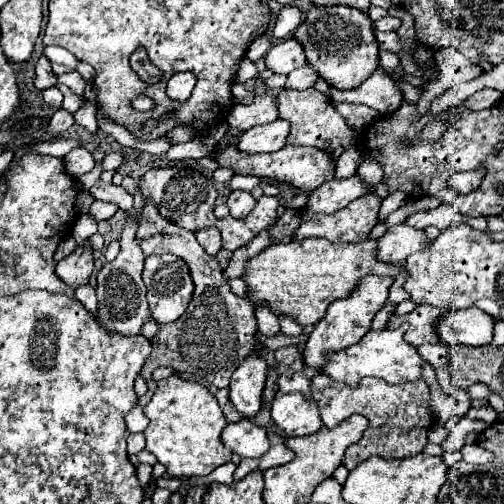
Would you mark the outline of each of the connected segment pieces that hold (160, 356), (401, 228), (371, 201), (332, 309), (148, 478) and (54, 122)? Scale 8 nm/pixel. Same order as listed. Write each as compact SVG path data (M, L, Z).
M145 200L139 216L137 242L145 256L171 252L181 260L185 260L189 266L191 278L195 282L195 292L187 306L185 316L181 316L181 320L173 324L161 326L159 332L151 338L153 350L145 360L145 366L141 368L141 376L145 378L149 390L145 396L139 398L139 406L145 406L155 394L155 382L151 380L151 372L159 366L169 366L169 368L175 368L177 372L199 374L209 384L217 388L227 388L233 370L241 364L241 360L245 360L245 356L253 354L259 348L259 342L255 340L257 320L255 320L253 308L249 308L249 300L239 298L231 292L227 280L223 278L221 266L213 256L209 256L201 248L201 244L197 244L195 234L165 220L159 214L157 206L149 200Z
M397 224L387 228L387 232L377 238L377 260L387 264L403 264L413 252L427 248L425 232L415 230L407 224Z
M367 194L333 214L301 214L301 224L293 240L315 236L329 242L361 242L377 224L379 206L381 198L377 194Z
M363 276L359 280L359 290L353 290L349 298L343 298L333 301L328 309L327 316L321 318L315 324L315 330L309 334L309 340L305 344L305 366L309 368L317 368L321 370L321 366L325 364L325 354L327 352L337 352L343 350L351 344L357 344L369 330L371 330L371 322L375 318L375 314L385 306L387 296L389 296L389 288L393 284L391 276Z
M137 464L136 468L136 475L137 478L139 478L141 488L145 490L145 496L151 496L151 488L149 488L149 484L153 482L153 476L151 476L153 466L151 466L151 464Z
M61 108L61 110L57 110L57 112L51 116L51 120L49 120L49 124L47 124L45 130L49 130L49 134L57 136L57 134L61 134L63 130L67 130L73 122L75 122L75 120L73 120L73 114Z

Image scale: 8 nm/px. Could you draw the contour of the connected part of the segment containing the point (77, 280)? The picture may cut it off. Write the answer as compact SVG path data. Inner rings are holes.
M85 242L85 246L77 246L77 250L71 256L57 262L55 272L73 290L77 286L87 284L89 276L93 272L93 256L91 256L89 242Z

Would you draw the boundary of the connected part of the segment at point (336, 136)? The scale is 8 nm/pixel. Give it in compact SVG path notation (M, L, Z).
M281 90L277 96L277 110L279 118L289 122L289 136L287 144L295 146L314 146L320 150L333 152L341 144L353 144L353 130L349 130L347 122L339 116L339 112L333 108L327 96L323 96L319 90Z

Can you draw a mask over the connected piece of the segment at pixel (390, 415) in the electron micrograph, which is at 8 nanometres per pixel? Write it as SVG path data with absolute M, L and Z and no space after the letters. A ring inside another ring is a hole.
M325 376L319 382L313 382L315 402L321 412L321 420L327 428L337 426L351 414L361 414L369 418L369 428L365 430L361 440L351 445L345 453L343 465L349 471L359 466L369 456L381 458L407 458L417 456L427 446L427 430L433 424L433 410L429 406L429 386L425 380L403 382L397 386L387 384L385 380L371 378L369 384L361 382L357 388L349 388L347 384L335 382Z

